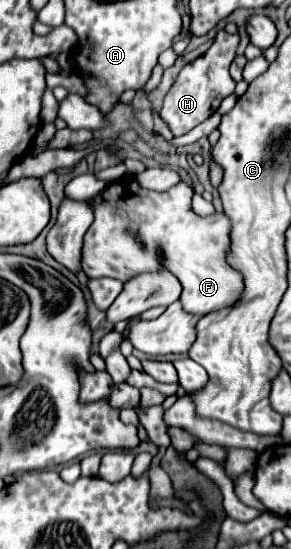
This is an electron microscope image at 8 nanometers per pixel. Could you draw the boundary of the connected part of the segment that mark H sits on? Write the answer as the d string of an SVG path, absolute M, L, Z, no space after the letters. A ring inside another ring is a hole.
M219 30L215 36L213 46L199 56L197 60L189 62L177 76L175 84L165 96L163 108L159 116L169 124L175 136L183 136L201 122L205 122L213 112L217 112L221 100L235 90L235 82L229 76L229 64L237 56L237 46L239 46L239 34L227 34L225 30Z

